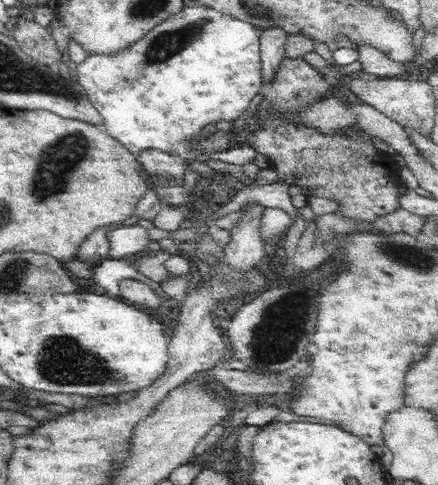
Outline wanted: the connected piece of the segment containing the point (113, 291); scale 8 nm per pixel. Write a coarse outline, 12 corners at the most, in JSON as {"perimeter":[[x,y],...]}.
{"perimeter":[[118,259],[103,260],[93,279],[106,295],[119,299],[121,281],[132,280],[165,296],[160,284]]}

